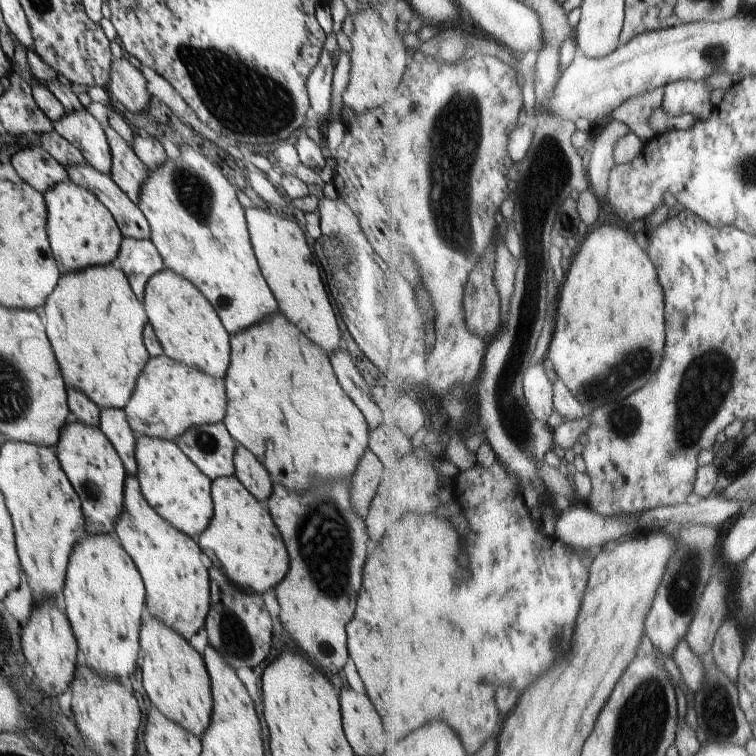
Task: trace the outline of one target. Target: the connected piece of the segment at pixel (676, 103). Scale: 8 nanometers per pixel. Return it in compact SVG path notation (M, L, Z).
M718 72L704 80L682 79L666 86L664 111L669 116L692 114L697 120L710 120L716 112L713 92L734 86L732 72Z

